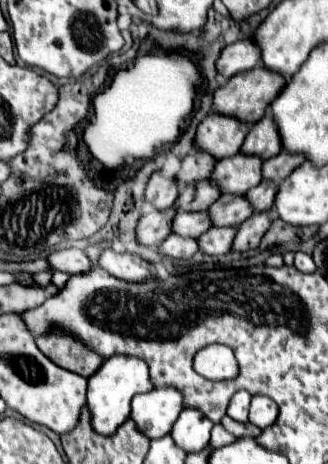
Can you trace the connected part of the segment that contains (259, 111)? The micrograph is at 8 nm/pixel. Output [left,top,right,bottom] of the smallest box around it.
[214,67,286,123]

